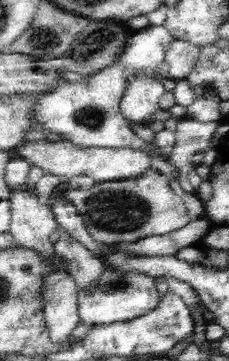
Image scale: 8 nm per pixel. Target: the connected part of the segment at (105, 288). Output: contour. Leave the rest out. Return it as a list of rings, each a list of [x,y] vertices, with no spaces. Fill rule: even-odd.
[[[104,267],[96,282],[91,288],[78,286],[76,289],[76,309],[79,310],[80,322],[93,327],[127,322],[145,315],[156,306],[159,300],[157,278],[143,275],[142,272],[132,270],[117,270],[117,268]]]

